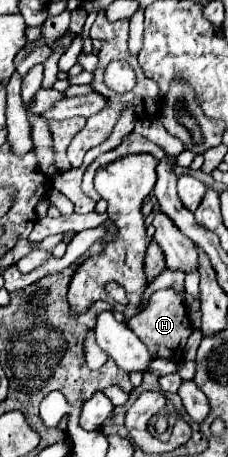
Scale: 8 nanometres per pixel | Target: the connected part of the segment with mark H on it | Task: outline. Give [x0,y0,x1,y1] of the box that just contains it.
[127,288,193,362]

